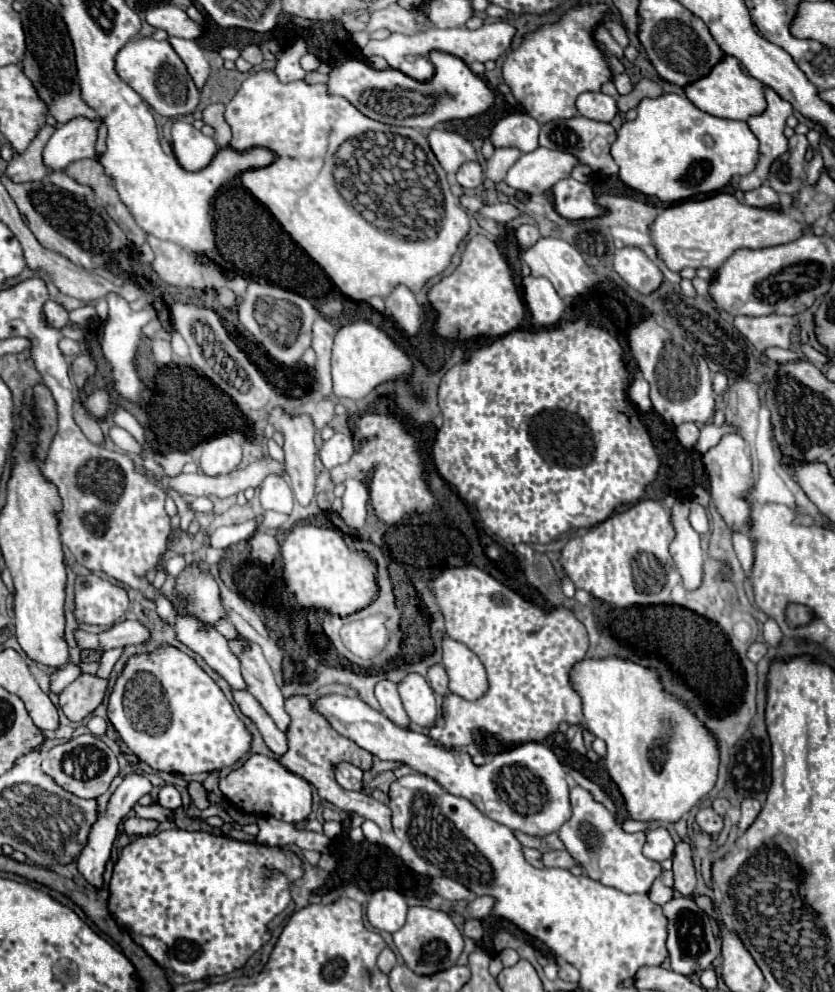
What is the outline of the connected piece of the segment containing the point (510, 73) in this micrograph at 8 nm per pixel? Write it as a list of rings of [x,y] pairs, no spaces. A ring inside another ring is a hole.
[[[580,5],[564,13],[558,23],[526,35],[522,45],[508,53],[502,73],[514,99],[538,123],[554,119],[570,119],[578,115],[576,97],[584,91],[598,91],[602,83],[612,79],[606,57],[592,39],[592,29],[608,13],[606,5]]]

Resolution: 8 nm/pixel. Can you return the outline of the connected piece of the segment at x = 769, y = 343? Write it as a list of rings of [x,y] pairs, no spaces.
[[[772,313],[764,317],[736,317],[734,325],[758,351],[764,351],[770,347],[790,347],[796,319]]]

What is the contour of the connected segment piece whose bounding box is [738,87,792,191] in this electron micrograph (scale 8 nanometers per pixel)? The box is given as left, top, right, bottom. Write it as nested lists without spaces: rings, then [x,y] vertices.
[[[764,87],[764,97],[766,97],[766,109],[748,119],[748,127],[758,137],[760,149],[756,169],[748,175],[738,177],[742,191],[760,187],[766,181],[766,171],[770,169],[770,163],[778,159],[782,151],[786,151],[788,143],[788,139],[784,137],[784,127],[786,119],[792,115],[792,105],[770,87]]]

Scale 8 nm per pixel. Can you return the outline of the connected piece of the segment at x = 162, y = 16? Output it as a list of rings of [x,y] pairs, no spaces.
[[[170,3],[150,5],[146,11],[146,21],[152,27],[164,29],[168,35],[180,37],[180,39],[198,39],[202,35],[202,27],[204,27],[202,21],[200,23],[192,21],[184,9],[170,5]]]

